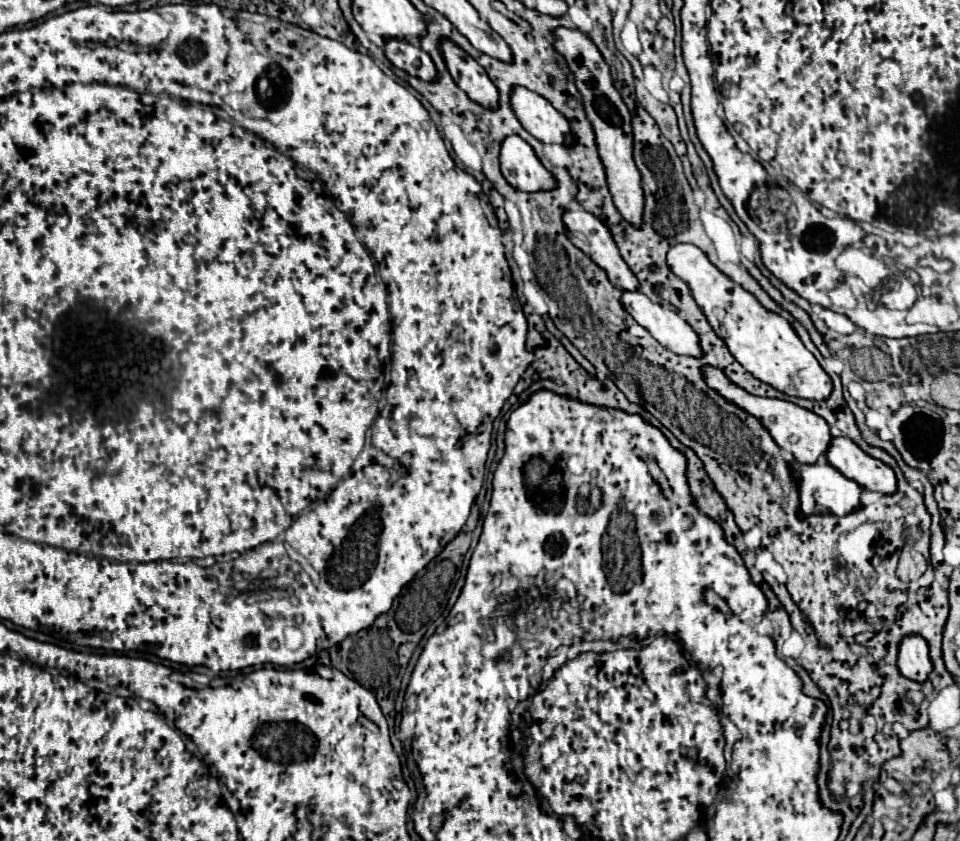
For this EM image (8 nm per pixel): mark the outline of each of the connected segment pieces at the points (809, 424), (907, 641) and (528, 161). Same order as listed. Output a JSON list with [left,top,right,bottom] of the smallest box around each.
[[704,366,832,464],[898,634,932,682],[500,136,558,192]]

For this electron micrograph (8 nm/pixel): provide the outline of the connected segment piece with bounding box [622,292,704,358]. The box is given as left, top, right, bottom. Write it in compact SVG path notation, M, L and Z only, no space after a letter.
M624 292L622 306L670 352L694 358L700 358L704 354L698 334L680 314L666 310L660 304L654 304L642 292Z

